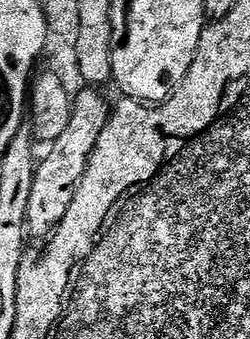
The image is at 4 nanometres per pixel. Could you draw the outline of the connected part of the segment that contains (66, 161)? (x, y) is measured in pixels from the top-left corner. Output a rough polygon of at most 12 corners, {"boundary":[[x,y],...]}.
{"boundary":[[87,85],[38,160],[26,230],[54,235],[113,107]]}

